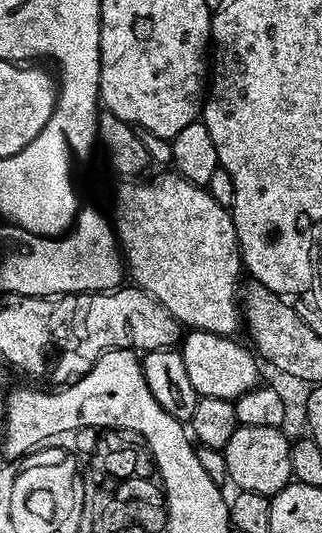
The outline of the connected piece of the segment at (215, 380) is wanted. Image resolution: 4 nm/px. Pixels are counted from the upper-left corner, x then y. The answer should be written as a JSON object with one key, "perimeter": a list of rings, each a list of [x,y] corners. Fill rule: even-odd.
{"perimeter":[[[197,330],[187,331],[181,337],[180,351],[184,370],[188,370],[188,378],[198,391],[199,397],[236,401],[240,394],[248,394],[248,390],[259,387],[259,357],[245,343],[237,344],[236,341],[234,336],[221,336]]]}

